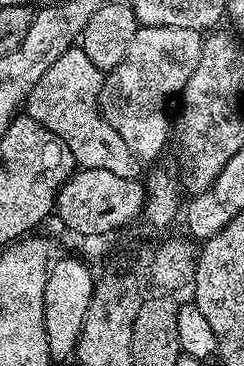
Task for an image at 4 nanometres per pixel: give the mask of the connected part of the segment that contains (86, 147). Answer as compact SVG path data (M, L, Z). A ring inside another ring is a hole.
M74 45L55 61L55 65L51 65L51 69L47 69L47 73L43 73L43 77L39 77L23 107L32 119L43 125L43 129L51 129L55 137L65 142L78 168L107 169L107 173L115 173L118 177L138 178L142 174L142 160L127 149L127 141L123 141L101 115L101 86L104 84L103 72L88 59L80 46Z

